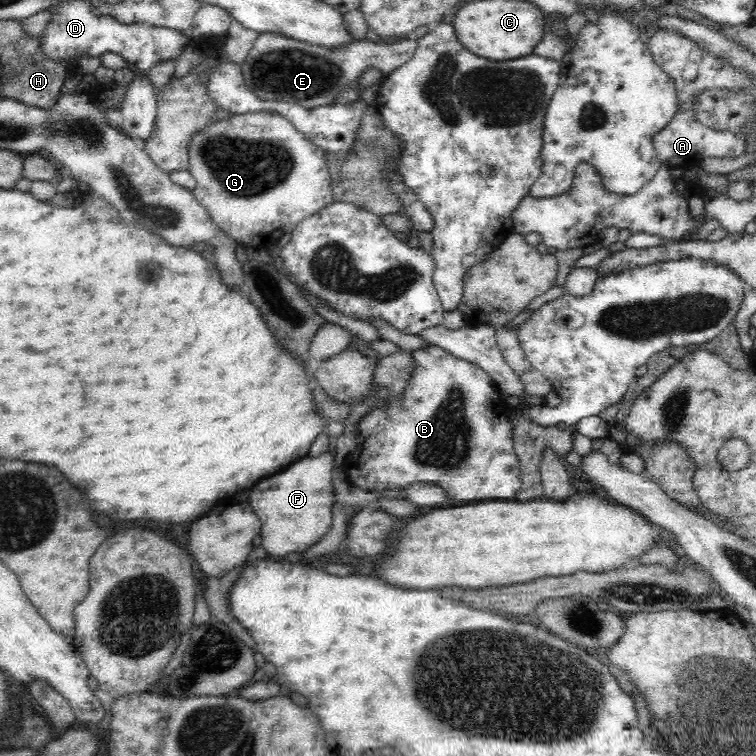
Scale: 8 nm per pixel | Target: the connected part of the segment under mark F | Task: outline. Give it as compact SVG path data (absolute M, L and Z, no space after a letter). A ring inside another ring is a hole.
M332 450L326 451L318 456L306 456L252 488L250 506L260 521L261 547L271 559L282 560L284 554L304 552L330 530L333 505L337 504L333 468Z

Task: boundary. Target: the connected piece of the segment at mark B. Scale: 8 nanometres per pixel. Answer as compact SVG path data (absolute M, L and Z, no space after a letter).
M430 345L425 349L410 351L412 353L412 366L410 366L410 376L404 390L400 394L388 396L384 400L378 400L380 406L370 406L366 414L356 423L355 443L356 448L348 453L344 462L344 471L348 480L365 491L385 491L397 490L409 487L414 483L434 483L438 484L447 492L447 498L452 500L462 500L462 502L480 502L480 500L508 500L515 498L520 492L521 478L519 460L514 453L512 444L512 433L510 433L509 415L511 408L501 395L496 384L492 382L491 376L482 367L472 365L467 360L458 358L446 352L439 346Z

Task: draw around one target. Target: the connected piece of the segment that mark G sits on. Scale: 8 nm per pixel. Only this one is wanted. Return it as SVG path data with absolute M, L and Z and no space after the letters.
M269 111L234 115L230 120L197 132L189 144L188 170L196 181L193 195L206 209L212 223L238 244L248 246L252 252L260 250L260 246L266 243L278 242L286 232L292 232L301 220L335 201L325 152L304 137L282 114Z

